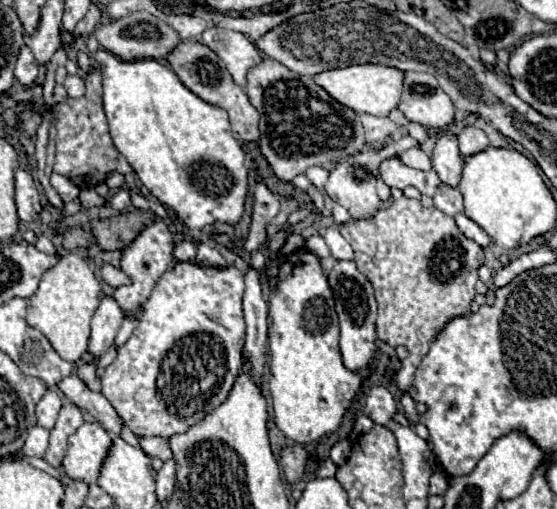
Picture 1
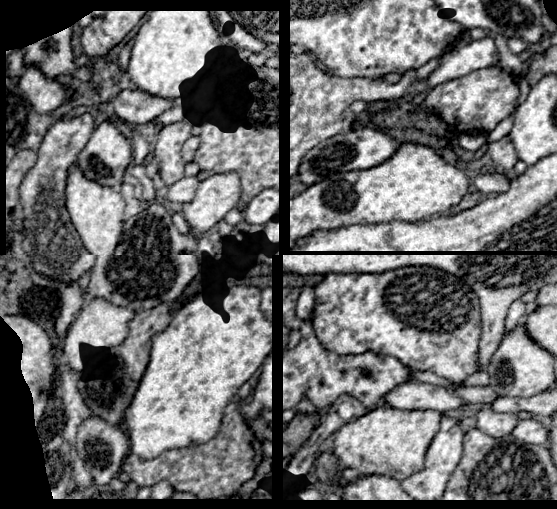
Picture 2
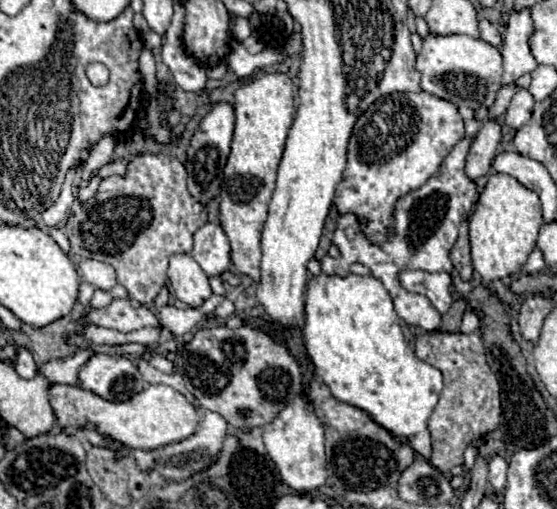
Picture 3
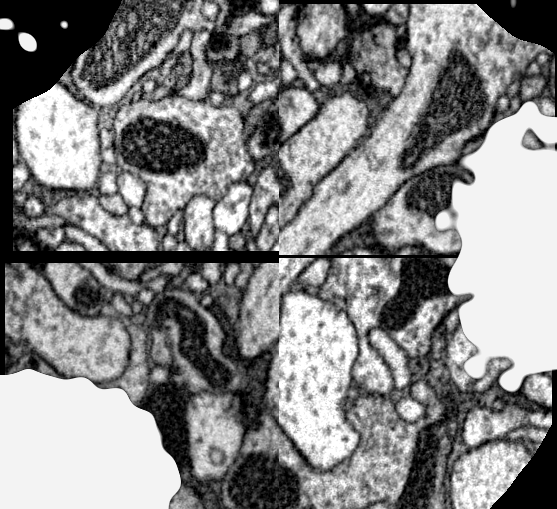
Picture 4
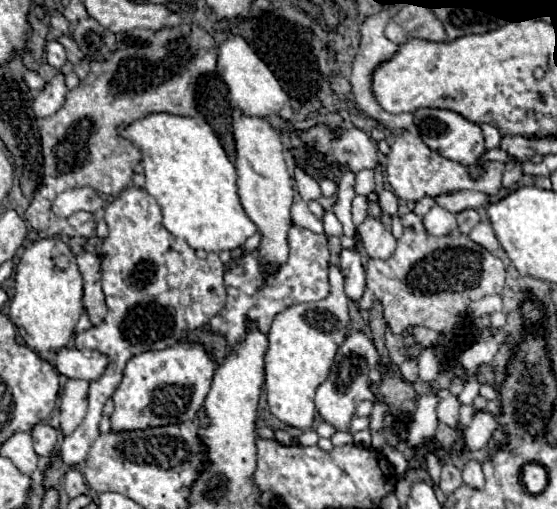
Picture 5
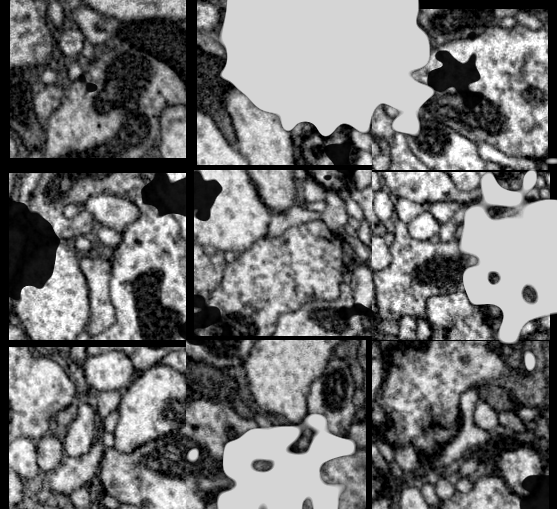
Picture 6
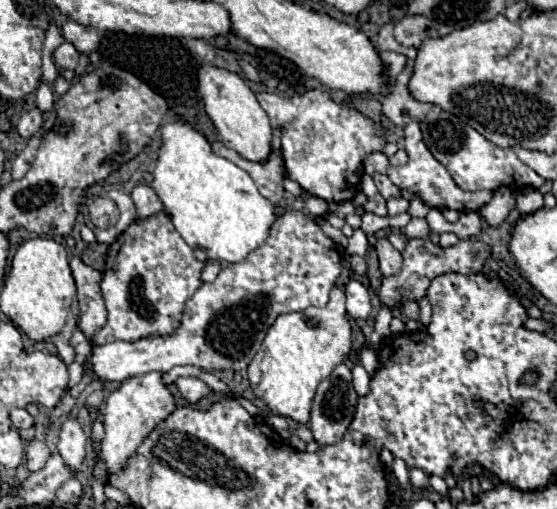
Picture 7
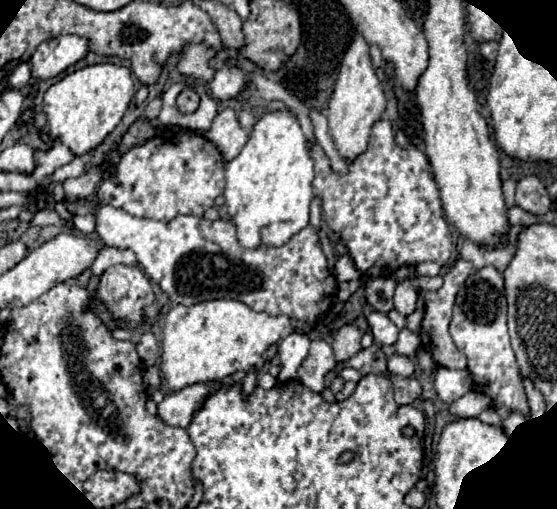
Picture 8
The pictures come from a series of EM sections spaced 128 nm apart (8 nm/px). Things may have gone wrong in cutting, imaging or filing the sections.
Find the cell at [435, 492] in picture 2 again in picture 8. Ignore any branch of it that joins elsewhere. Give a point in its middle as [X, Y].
[191, 259]

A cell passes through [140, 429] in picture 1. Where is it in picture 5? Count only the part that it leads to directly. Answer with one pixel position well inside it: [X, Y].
[159, 388]

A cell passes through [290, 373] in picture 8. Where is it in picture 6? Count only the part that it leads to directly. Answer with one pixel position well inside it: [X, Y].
[365, 289]

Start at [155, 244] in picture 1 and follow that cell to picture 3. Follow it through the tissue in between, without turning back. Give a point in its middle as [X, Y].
[427, 218]

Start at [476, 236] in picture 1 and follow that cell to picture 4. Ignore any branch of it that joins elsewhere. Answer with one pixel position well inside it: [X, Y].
[132, 187]

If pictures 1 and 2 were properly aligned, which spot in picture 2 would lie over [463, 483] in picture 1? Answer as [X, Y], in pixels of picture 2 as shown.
[461, 12]

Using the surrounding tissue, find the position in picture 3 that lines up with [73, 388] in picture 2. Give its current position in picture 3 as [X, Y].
[346, 490]

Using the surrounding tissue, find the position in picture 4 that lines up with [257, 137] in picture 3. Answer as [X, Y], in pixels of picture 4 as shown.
[312, 144]

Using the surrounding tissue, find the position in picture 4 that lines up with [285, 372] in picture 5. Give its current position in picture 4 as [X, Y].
[334, 155]

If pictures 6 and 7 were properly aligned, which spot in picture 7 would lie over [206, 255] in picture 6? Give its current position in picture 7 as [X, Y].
[198, 259]

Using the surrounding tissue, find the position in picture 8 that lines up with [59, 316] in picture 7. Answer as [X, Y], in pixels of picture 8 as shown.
[82, 139]

